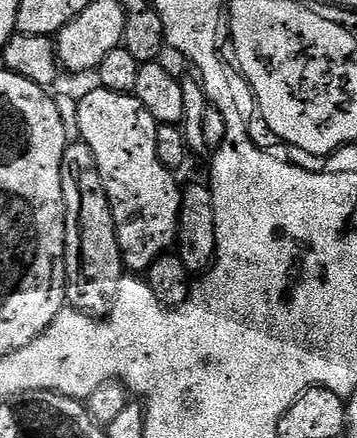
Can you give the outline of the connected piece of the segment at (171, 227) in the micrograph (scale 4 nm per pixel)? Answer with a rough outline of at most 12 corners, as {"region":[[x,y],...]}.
{"region":[[93,89],[79,135],[123,267],[177,243],[183,187],[133,94]]}

